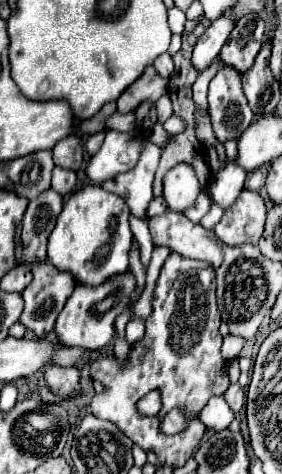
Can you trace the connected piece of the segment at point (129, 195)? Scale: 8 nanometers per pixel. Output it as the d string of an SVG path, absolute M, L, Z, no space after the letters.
M142 135L142 157L138 163L130 171L124 171L122 175L116 175L114 179L102 183L106 191L120 195L128 203L132 215L142 219L146 217L146 207L152 199L152 181L158 169L160 151L162 149L154 145L148 135Z

